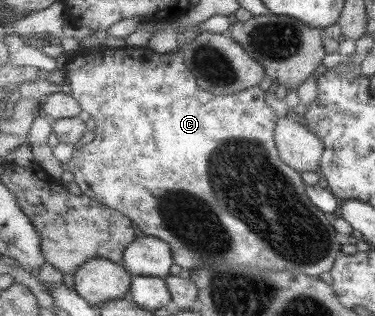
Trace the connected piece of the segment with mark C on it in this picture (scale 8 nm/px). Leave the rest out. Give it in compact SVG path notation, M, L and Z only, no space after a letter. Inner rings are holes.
M188 27L184 33L182 33L178 38L178 50L170 53L156 53L150 49L150 47L130 47L123 46L119 48L98 48L97 46L89 47L89 48L80 48L76 52L70 53L70 59L66 62L66 90L68 90L71 96L74 96L76 100L79 101L81 108L86 111L90 115L90 117L96 122L96 129L94 131L95 137L85 145L82 145L76 152L72 155L72 158L68 160L67 163L62 164L63 170L66 172L71 171L73 175L75 175L75 183L82 190L82 194L86 194L93 199L99 200L102 204L107 204L108 206L115 208L116 210L122 211L130 220L132 220L133 224L138 229L139 233L144 234L146 236L155 236L164 242L168 242L171 245L172 253L174 254L175 264L179 265L183 274L188 275L192 269L198 268L200 265L211 265L216 263L226 263L233 265L252 265L253 267L260 267L261 269L288 269L303 272L308 276L320 276L322 272L331 272L333 269L334 263L338 258L338 255L341 255L342 244L338 242L338 231L335 229L335 226L328 222L328 218L326 218L326 213L322 212L320 208L318 208L309 197L307 193L306 184L304 184L304 180L302 180L302 176L300 176L300 172L295 168L292 168L291 165L285 162L285 160L279 155L279 149L277 148L277 144L275 141L275 124L276 124L276 116L274 110L268 106L268 102L266 102L265 96L265 85L258 85L255 87L250 87L244 89L244 92L236 92L236 94L230 94L228 96L216 96L216 94L208 93L207 90L204 90L199 84L196 78L195 73L188 68L188 65L185 63L184 57L181 55L181 50L188 43L194 42L198 36L200 36L200 29L196 27Z

